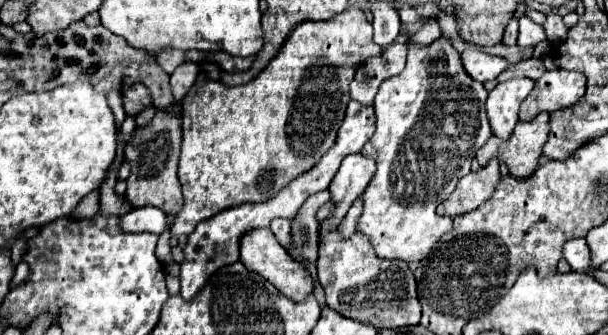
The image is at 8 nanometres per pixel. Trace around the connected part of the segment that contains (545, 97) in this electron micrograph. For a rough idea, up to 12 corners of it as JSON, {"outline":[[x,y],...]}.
{"outline":[[576,70],[544,72],[520,106],[520,118],[554,112],[586,92]]}

